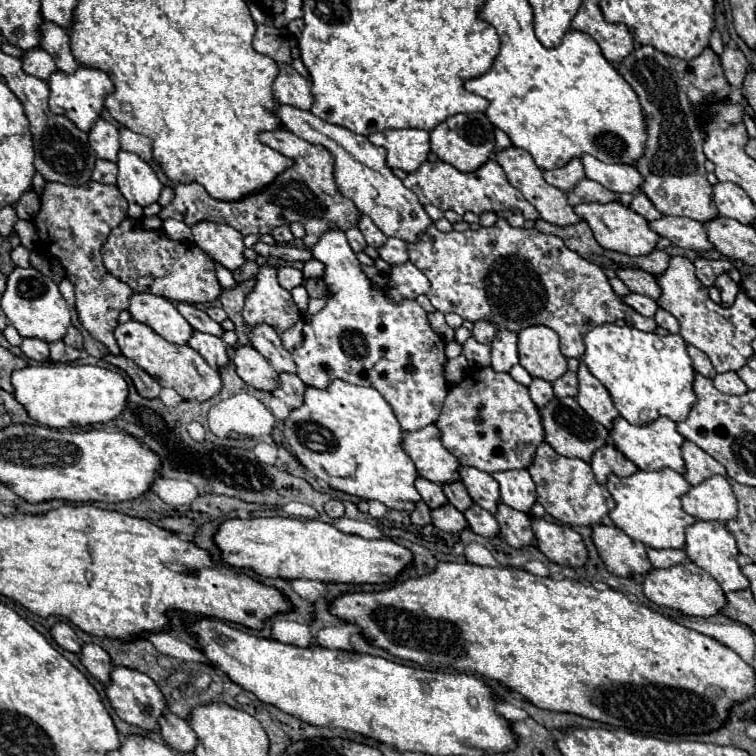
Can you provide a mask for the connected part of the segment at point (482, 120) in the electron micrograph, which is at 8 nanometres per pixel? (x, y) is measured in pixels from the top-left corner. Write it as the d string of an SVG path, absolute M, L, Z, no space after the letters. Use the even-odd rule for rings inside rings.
M455 114L441 122L435 130L431 130L431 150L439 156L439 160L455 166L461 172L473 172L481 164L485 164L495 152L495 136L493 124L485 114Z

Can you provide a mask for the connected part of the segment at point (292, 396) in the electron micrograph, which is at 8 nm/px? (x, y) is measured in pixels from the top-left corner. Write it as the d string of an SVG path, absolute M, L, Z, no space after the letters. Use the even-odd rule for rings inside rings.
M281 372L279 374L279 386L271 392L275 398L283 400L289 408L299 408L303 402L303 388L305 384L299 380L299 376L291 372Z

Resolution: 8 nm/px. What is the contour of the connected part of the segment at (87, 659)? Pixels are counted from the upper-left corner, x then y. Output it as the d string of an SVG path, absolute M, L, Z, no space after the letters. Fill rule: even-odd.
M83 644L79 656L81 656L81 664L89 670L91 676L99 678L99 682L103 682L103 684L109 682L109 672L111 672L113 664L111 664L111 658L107 656L107 652L101 646Z

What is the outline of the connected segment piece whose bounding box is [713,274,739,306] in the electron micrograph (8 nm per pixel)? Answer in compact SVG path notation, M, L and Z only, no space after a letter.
M719 274L713 286L721 292L721 300L723 300L725 306L729 306L735 300L737 292L739 292L739 286L729 278L729 274Z

